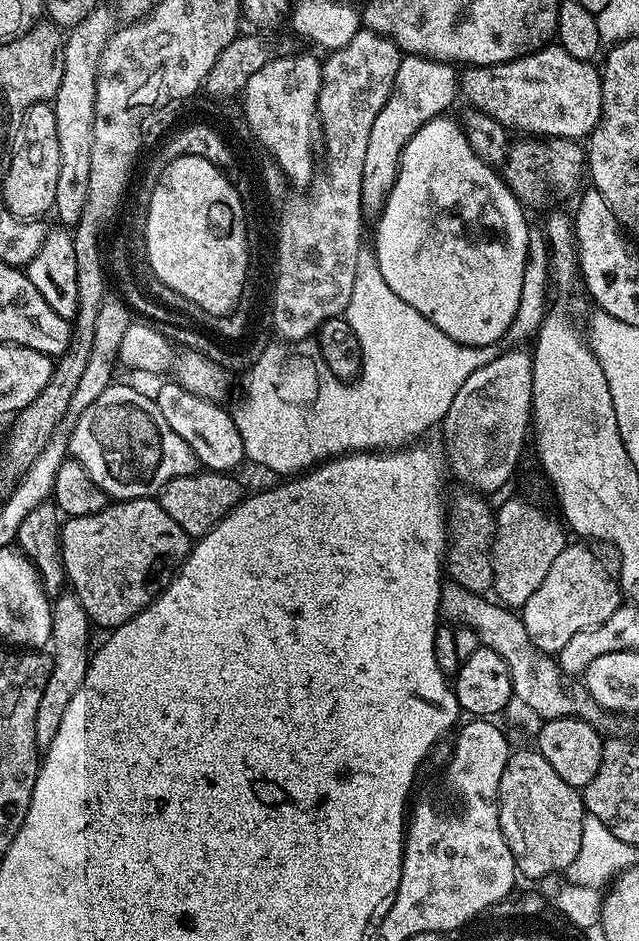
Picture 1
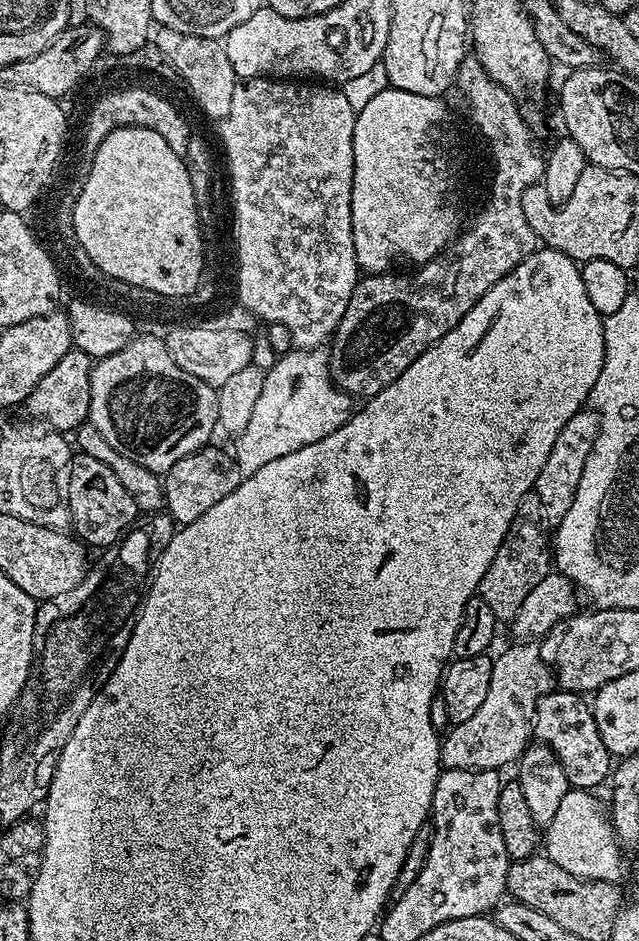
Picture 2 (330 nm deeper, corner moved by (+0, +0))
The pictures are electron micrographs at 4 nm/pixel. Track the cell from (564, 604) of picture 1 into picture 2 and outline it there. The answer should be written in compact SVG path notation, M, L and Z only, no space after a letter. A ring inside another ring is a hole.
M516 642L499 657L492 661L490 674L490 691L486 694L486 702L478 706L474 718L466 718L466 722L449 727L440 745L440 763L444 768L454 770L504 770L507 764L515 765L524 749L528 747L534 736L536 707L547 692L553 691L554 673L540 657L540 649L532 642Z

